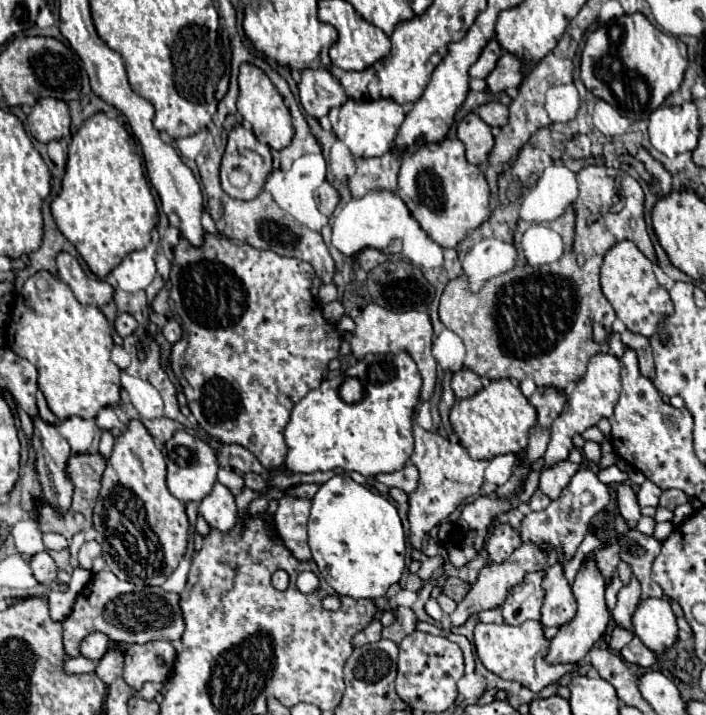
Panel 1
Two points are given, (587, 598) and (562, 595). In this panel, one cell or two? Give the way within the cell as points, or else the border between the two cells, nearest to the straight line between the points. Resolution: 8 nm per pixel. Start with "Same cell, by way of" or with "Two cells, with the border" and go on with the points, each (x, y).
Two cells, with the border (556, 629), (566, 626), (576, 616), (577, 601), (574, 597), (574, 592), (571, 584)

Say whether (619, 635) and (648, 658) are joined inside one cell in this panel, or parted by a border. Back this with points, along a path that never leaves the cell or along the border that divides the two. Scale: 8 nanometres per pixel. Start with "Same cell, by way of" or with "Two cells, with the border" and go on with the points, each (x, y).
Two cells, with the border (618, 653), (635, 636)

